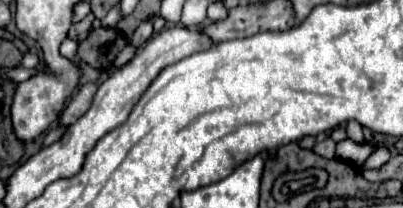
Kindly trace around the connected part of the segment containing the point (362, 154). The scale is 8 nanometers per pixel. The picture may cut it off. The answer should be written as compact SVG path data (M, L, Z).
M343 140L337 144L337 156L339 158L347 158L347 162L355 162L357 166L361 166L369 154L373 152L375 148L369 146L369 144L357 144L353 140Z

